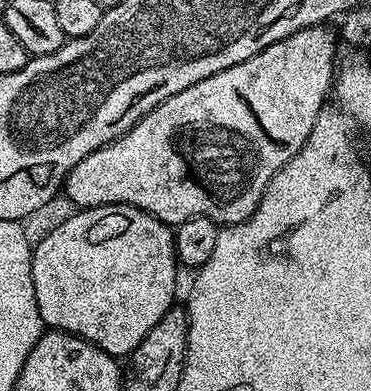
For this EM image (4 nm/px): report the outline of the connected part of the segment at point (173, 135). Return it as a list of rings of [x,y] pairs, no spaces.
[[[319,26],[300,30],[286,40],[281,40],[260,50],[260,54],[256,54],[252,58],[248,58],[228,70],[220,70],[220,74],[212,74],[208,78],[188,86],[188,90],[180,90],[180,94],[172,94],[172,98],[168,98],[163,104],[153,108],[147,116],[140,118],[140,122],[136,122],[136,126],[132,126],[120,138],[116,138],[110,144],[105,144],[104,147],[92,154],[88,154],[88,158],[76,162],[74,169],[66,175],[64,196],[66,192],[67,198],[75,204],[73,207],[78,210],[99,208],[105,204],[127,204],[133,208],[144,210],[156,217],[157,220],[162,220],[171,226],[180,225],[193,216],[207,216],[209,220],[213,220],[219,226],[244,222],[256,210],[262,197],[262,191],[266,189],[268,182],[298,153],[300,146],[304,146],[308,134],[312,134],[312,126],[316,122],[316,118],[322,112],[331,95],[332,85],[336,80],[334,51],[337,50],[339,41],[336,36],[336,41],[334,41],[334,36],[328,29],[329,27]]]

